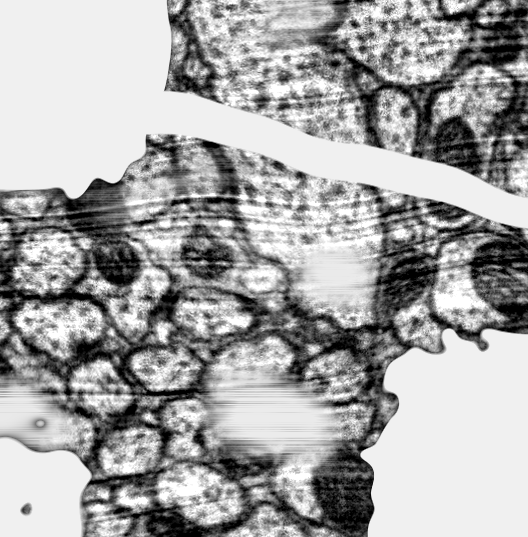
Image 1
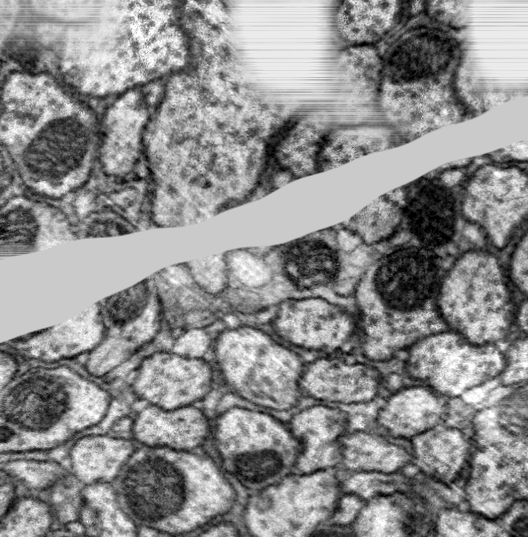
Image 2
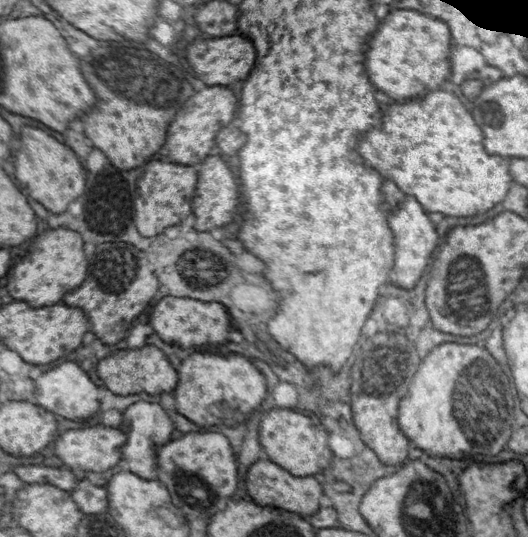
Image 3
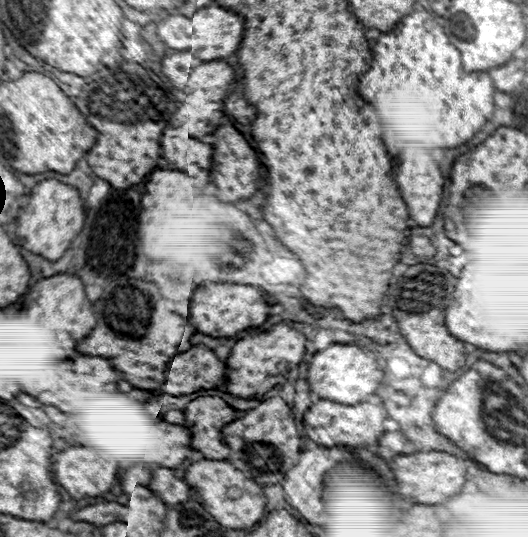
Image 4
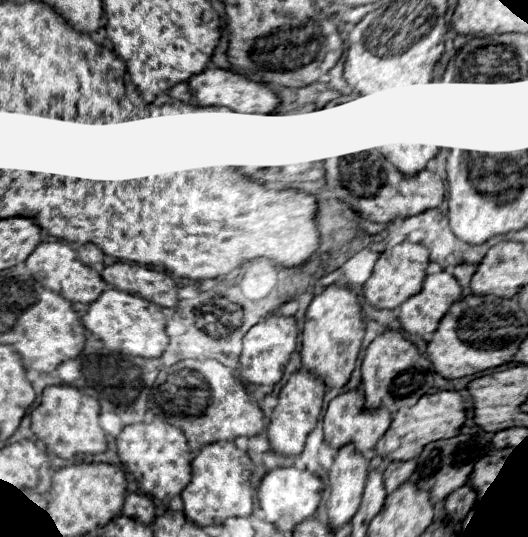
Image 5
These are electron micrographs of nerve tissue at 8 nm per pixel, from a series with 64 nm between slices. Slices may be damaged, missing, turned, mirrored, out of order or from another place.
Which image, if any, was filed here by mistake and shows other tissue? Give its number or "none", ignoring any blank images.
none

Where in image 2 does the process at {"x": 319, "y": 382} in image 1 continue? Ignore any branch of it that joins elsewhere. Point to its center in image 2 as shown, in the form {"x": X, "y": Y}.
{"x": 170, "y": 382}

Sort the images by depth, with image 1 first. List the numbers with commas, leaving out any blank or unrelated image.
1, 4, 3, 5, 2

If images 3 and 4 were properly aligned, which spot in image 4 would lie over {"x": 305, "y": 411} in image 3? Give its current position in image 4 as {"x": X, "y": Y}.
{"x": 352, "y": 342}

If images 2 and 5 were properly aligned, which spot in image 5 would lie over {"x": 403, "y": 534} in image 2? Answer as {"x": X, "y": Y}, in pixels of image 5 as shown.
{"x": 401, "y": 536}

